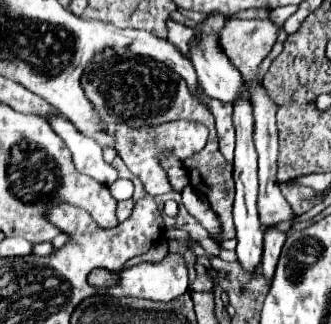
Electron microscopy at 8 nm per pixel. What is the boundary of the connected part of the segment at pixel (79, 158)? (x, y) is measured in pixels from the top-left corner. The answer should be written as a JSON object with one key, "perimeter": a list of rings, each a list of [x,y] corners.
{"perimeter":[[[51,114],[51,118],[47,118],[47,122],[63,138],[67,148],[71,150],[73,160],[75,160],[75,168],[81,174],[87,174],[105,186],[111,186],[119,178],[119,172],[103,160],[101,146],[95,144],[93,138],[79,134],[79,130],[75,130],[75,126],[67,118],[63,118],[61,114]]]}

